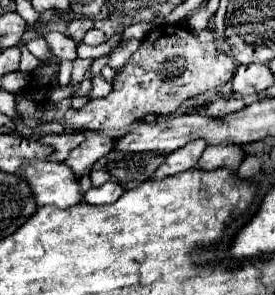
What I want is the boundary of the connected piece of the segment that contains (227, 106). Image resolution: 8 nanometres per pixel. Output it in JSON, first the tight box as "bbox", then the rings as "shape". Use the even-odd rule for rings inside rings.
{"bbox":[205,98,245,116],"shape":[[[219,98],[219,100],[211,102],[211,104],[207,104],[205,114],[207,116],[225,116],[225,114],[241,110],[243,106],[245,106],[245,102],[239,100],[239,98]]]}

